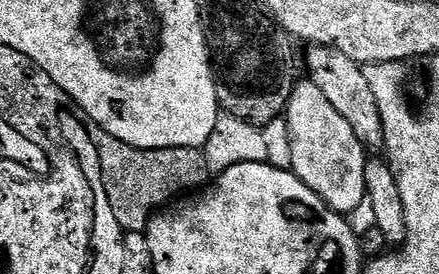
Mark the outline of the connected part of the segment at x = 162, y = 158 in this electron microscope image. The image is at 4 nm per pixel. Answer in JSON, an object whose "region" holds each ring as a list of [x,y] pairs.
{"region":[[[95,127],[93,131],[93,151],[102,167],[108,202],[112,202],[109,215],[116,218],[116,222],[125,233],[143,233],[155,212],[177,198],[205,187],[204,184],[211,181],[212,173],[203,149],[138,148],[120,142],[120,138],[112,138],[112,134],[108,134],[103,128]]]}

